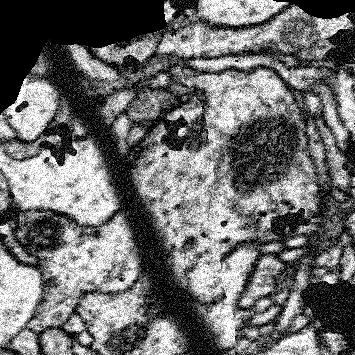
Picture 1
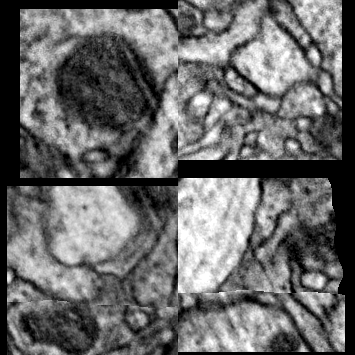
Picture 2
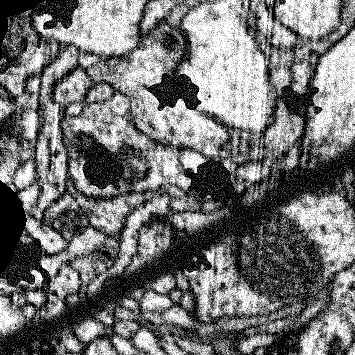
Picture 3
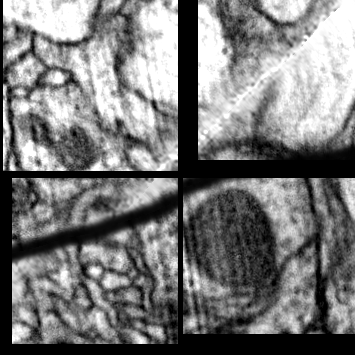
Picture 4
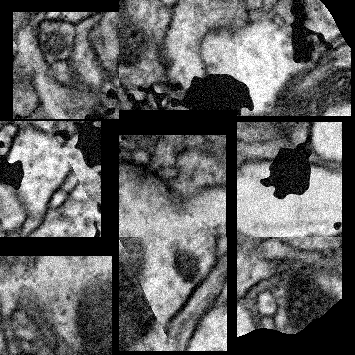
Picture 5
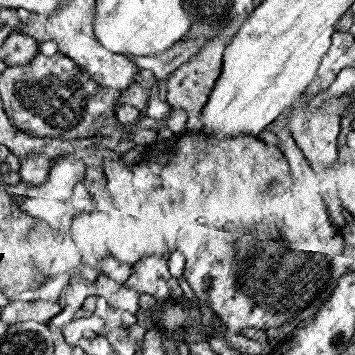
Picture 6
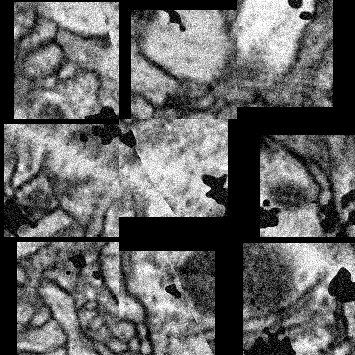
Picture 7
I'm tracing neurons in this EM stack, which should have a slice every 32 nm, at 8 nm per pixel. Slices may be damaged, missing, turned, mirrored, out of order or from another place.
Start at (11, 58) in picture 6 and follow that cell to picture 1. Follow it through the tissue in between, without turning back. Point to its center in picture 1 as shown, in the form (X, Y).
(56, 345)

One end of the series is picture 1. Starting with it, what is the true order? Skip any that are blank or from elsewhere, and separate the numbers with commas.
1, 7, 3, 4, 5, 2, 6

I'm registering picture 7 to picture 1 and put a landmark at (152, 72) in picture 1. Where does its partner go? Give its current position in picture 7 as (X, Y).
(345, 149)

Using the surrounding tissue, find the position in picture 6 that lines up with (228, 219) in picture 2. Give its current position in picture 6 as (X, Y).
(291, 61)

